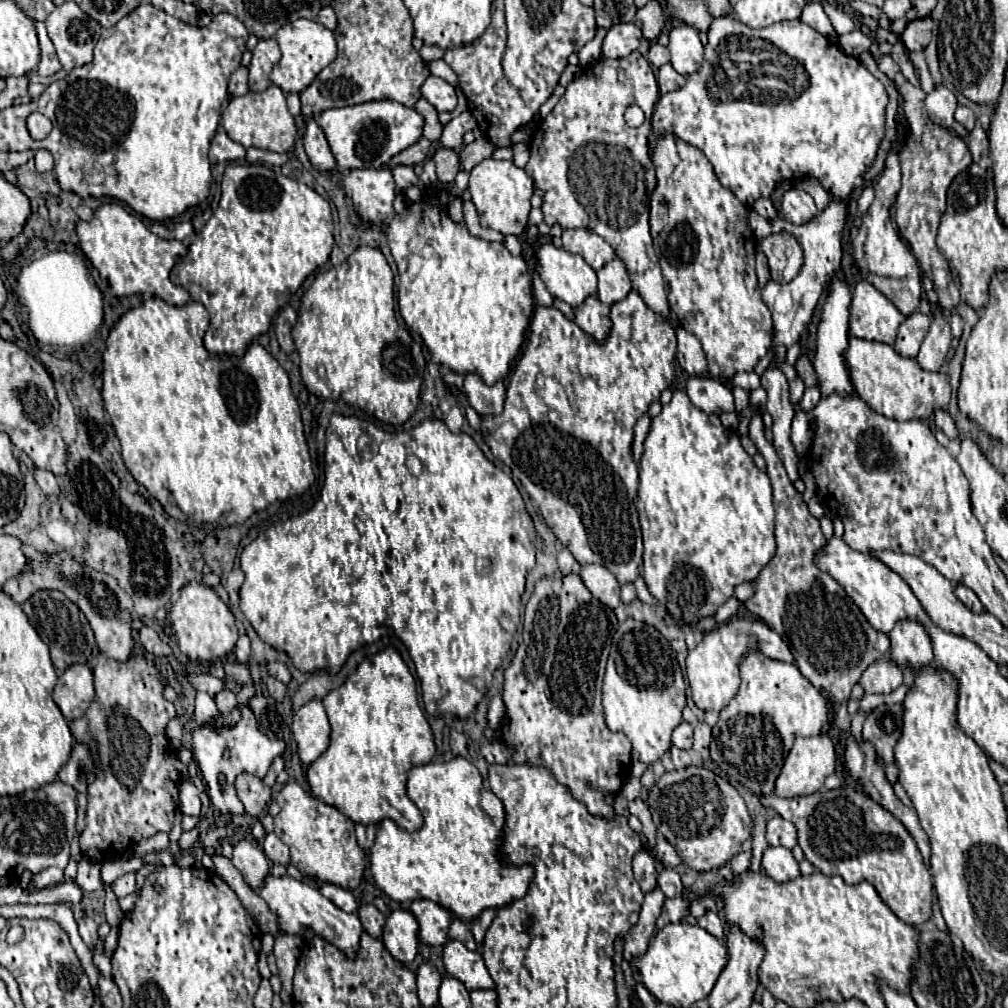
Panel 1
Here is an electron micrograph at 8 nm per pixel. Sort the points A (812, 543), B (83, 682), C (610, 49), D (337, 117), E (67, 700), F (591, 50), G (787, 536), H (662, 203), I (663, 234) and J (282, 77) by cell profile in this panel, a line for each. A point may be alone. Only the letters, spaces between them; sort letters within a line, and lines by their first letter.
A G
B E
C
D
F
H I
J

